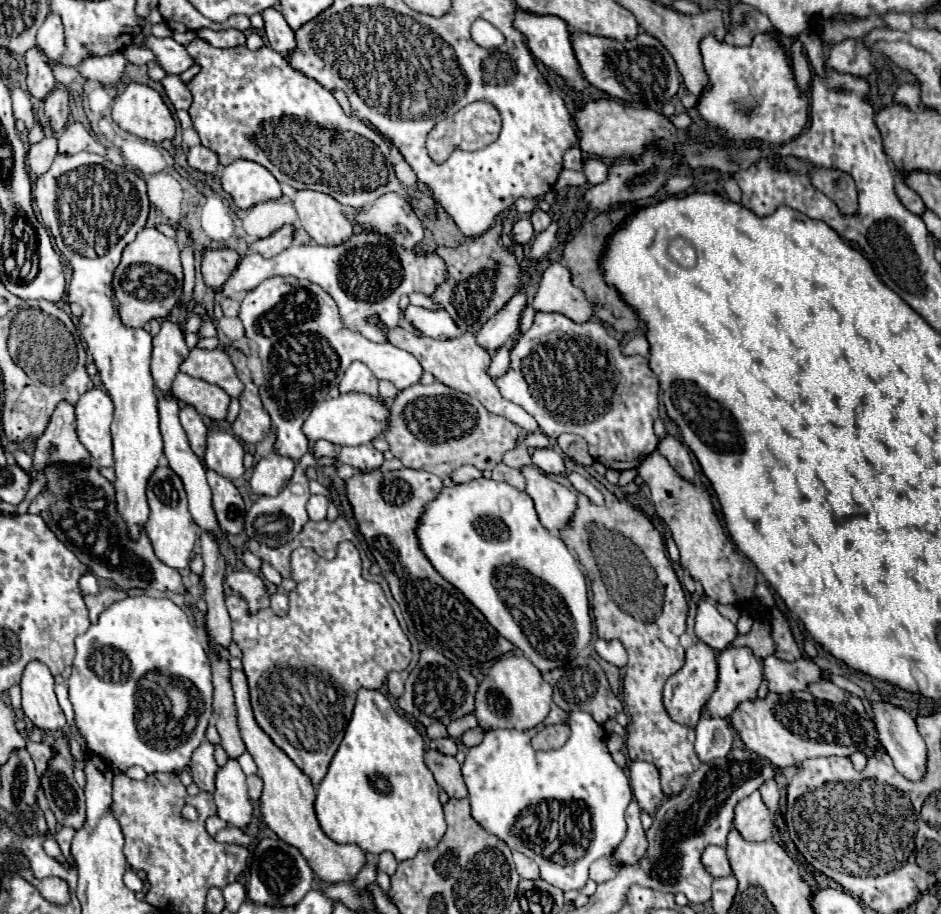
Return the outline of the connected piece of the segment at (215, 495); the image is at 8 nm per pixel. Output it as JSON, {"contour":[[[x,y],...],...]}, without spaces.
{"contour":[[[208,470],[208,484],[212,488],[212,504],[220,524],[220,530],[226,536],[236,536],[244,528],[246,506],[238,488],[224,476]]]}

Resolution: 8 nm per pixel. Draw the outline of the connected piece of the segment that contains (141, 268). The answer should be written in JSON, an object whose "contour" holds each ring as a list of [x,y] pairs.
{"contour":[[[144,228],[136,240],[124,248],[122,262],[114,274],[114,290],[120,316],[126,326],[142,328],[152,318],[166,318],[182,296],[182,264],[176,240],[166,238],[156,228]]]}

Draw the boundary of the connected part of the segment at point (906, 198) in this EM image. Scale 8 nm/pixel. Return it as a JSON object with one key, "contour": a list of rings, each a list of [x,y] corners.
{"contour":[[[902,180],[898,182],[898,188],[896,188],[896,194],[898,194],[898,198],[900,198],[900,202],[912,212],[912,214],[916,214],[916,216],[922,216],[924,214],[924,202],[922,202],[922,198],[912,190],[912,188],[908,188]]]}

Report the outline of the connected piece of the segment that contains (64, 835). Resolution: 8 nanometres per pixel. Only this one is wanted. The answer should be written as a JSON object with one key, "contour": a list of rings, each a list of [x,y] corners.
{"contour":[[[64,828],[64,830],[60,830],[58,834],[54,834],[54,840],[58,842],[60,850],[62,850],[64,854],[68,854],[68,862],[74,866],[74,860],[72,860],[72,856],[70,856],[70,844],[72,844],[72,836],[74,836],[74,830]]]}

